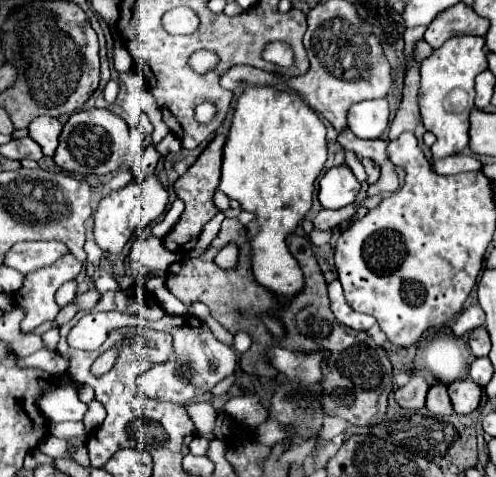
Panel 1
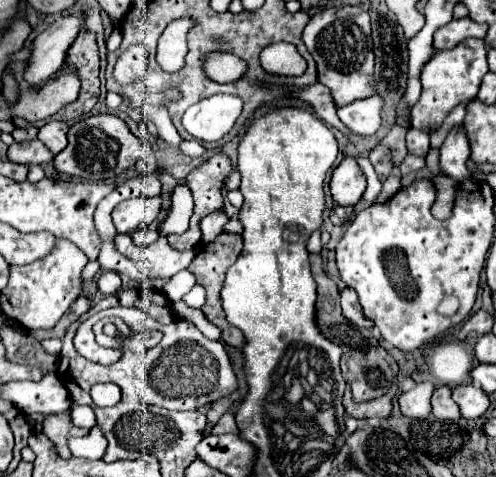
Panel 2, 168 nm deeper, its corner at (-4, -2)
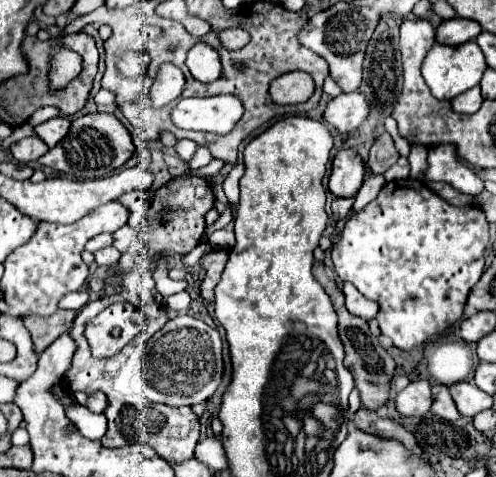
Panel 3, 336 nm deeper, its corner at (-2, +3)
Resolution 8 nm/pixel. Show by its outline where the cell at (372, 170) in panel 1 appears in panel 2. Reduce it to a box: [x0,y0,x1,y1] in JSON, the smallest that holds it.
[369,146,391,182]

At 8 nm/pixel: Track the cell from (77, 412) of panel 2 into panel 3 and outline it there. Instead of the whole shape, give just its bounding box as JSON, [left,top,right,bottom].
[87,391,107,413]

